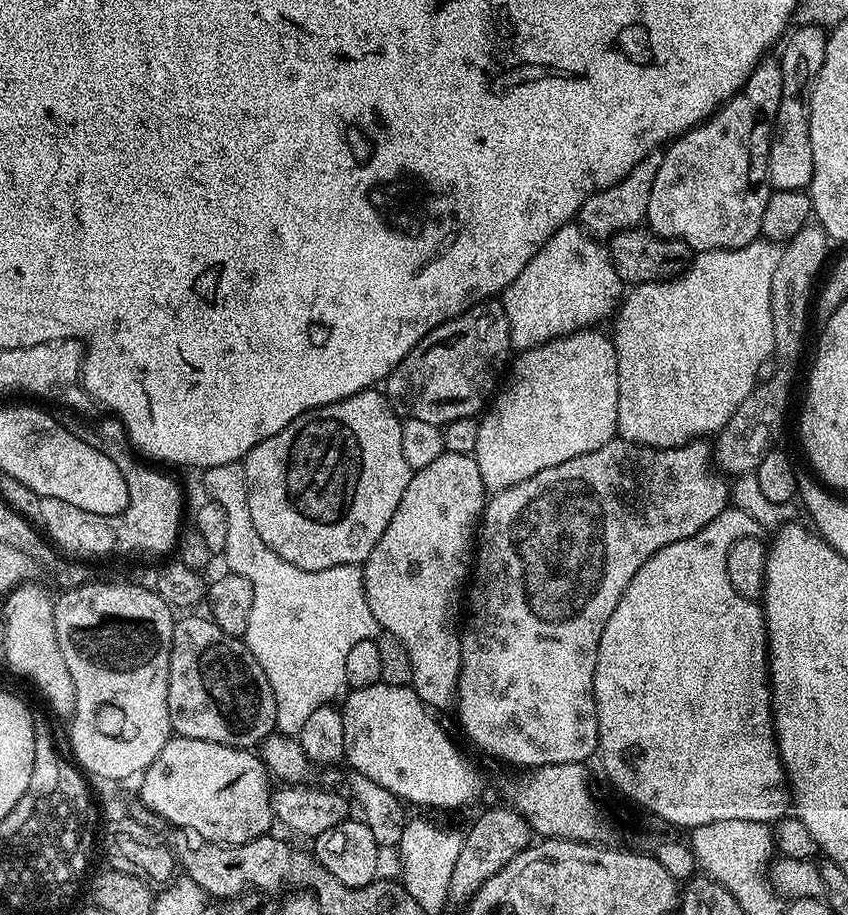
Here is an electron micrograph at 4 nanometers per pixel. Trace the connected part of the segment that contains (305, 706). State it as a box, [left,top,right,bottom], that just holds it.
[202,460,381,737]

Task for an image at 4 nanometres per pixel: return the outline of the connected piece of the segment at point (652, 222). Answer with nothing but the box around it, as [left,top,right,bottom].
[646,58,782,253]

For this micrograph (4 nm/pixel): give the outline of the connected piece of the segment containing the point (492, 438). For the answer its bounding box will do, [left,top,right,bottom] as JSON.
[474,330,617,494]

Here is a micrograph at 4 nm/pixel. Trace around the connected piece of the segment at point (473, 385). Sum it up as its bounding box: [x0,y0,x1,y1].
[386,298,511,426]

